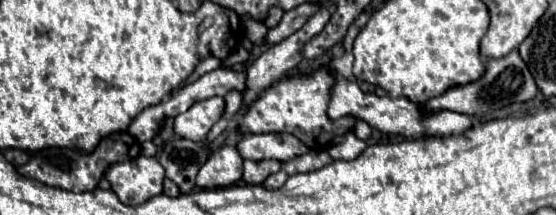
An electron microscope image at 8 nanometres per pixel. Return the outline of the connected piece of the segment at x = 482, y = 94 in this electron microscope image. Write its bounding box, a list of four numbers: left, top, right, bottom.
[423,52,539,122]

